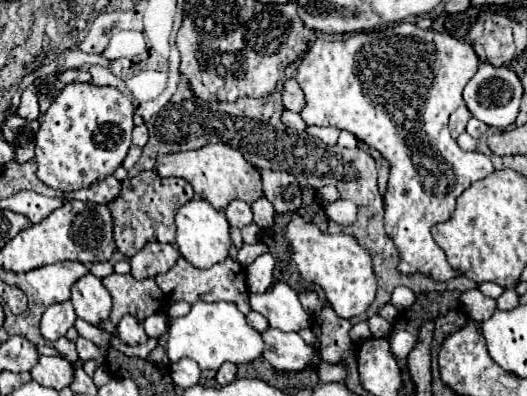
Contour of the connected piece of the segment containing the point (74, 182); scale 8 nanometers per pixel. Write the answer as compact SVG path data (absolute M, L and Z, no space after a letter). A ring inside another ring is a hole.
M69 84L41 116L41 130L35 146L39 180L63 192L89 188L121 166L131 146L131 130L133 106L117 88Z

